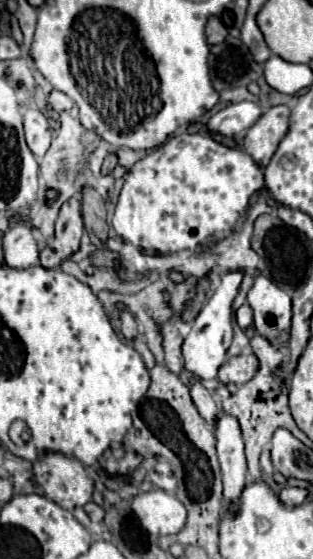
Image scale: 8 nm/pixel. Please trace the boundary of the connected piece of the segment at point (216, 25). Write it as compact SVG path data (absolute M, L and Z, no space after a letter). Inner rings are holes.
M213 16L213 18L207 22L205 34L207 34L207 42L209 42L209 44L219 44L219 42L223 42L223 40L227 38L227 28L223 26L223 22L221 22L217 16Z

